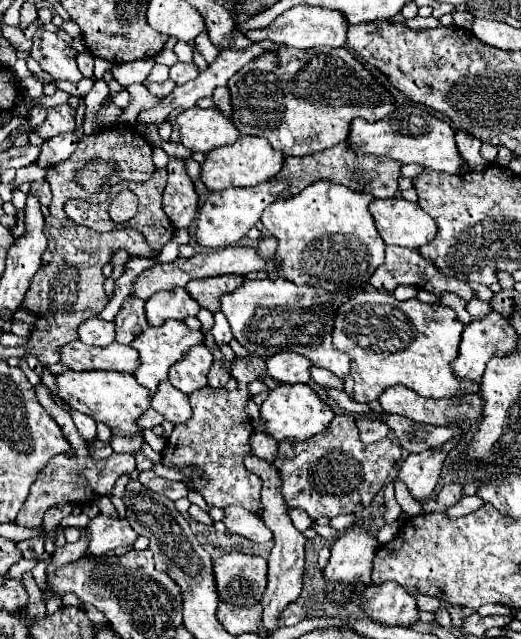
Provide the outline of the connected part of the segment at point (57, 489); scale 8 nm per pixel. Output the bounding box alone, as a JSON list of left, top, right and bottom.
[16,383,136,529]

